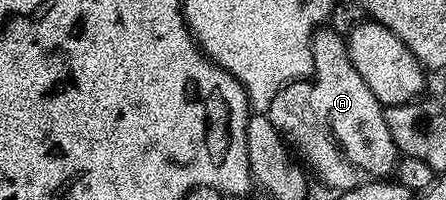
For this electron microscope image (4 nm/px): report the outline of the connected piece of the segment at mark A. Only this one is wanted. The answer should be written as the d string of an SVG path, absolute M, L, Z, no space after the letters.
M325 25L313 33L312 65L311 109L316 118L336 138L337 144L358 170L377 179L392 176L399 154L387 128L384 106L351 63L348 40L342 32Z

